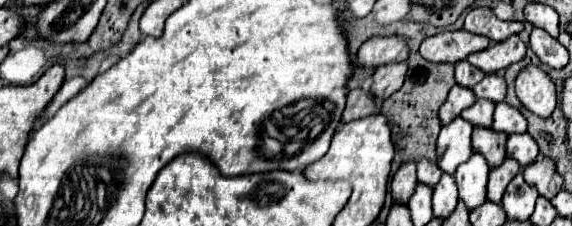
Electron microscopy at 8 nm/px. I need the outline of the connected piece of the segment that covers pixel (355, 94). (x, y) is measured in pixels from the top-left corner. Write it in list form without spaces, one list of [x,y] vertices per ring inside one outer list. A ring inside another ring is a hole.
[[[352,89],[348,93],[348,101],[346,101],[346,109],[342,113],[342,125],[348,123],[348,121],[354,121],[354,119],[362,119],[362,117],[368,117],[374,109],[374,97],[364,91],[364,89]]]

